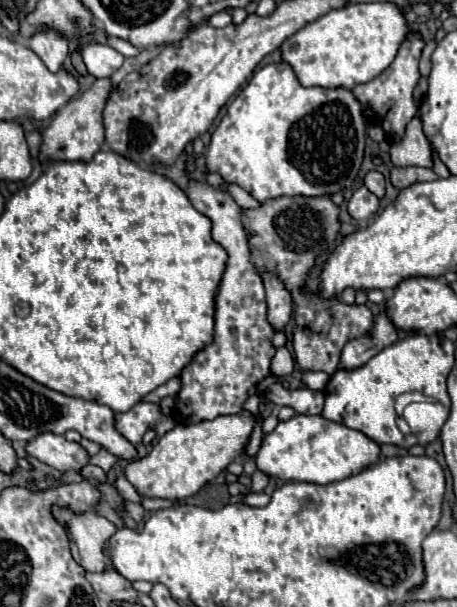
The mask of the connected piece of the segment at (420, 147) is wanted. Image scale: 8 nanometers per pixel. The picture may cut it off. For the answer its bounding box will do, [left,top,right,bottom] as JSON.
[390,115,432,167]

